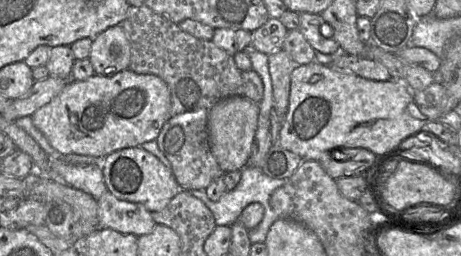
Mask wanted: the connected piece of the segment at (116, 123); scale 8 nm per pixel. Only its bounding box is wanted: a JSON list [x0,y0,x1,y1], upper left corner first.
[31,69,170,158]

